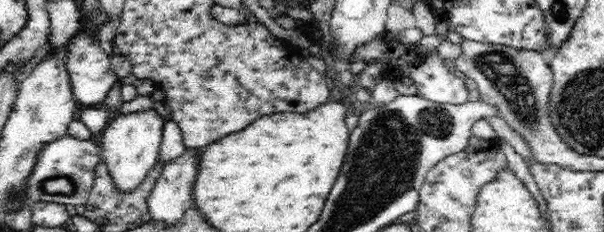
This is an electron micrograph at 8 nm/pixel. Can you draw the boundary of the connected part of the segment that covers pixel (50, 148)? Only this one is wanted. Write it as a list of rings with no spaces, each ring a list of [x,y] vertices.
[[[67,134],[49,142],[41,148],[35,170],[28,176],[28,192],[33,202],[62,204],[71,210],[77,204],[86,205],[92,191],[95,169],[101,158],[97,138],[80,140]]]

